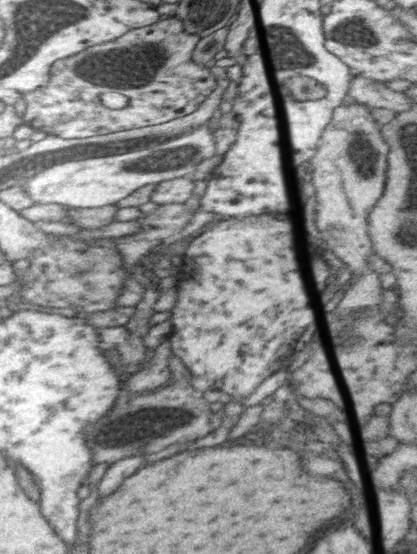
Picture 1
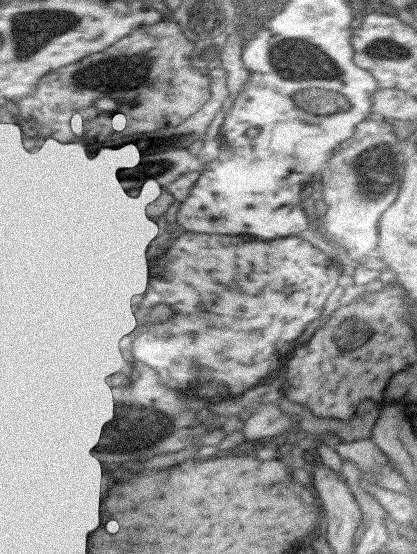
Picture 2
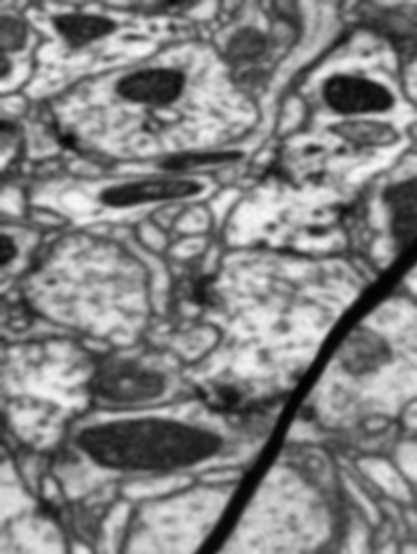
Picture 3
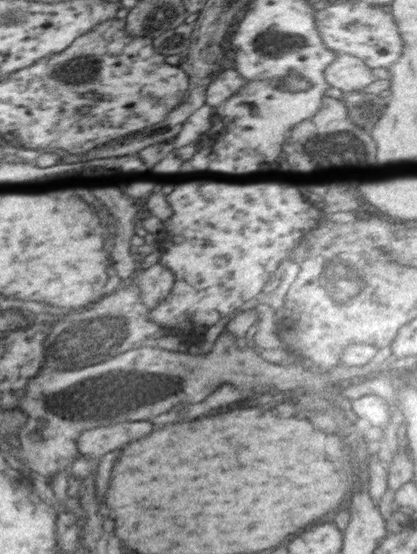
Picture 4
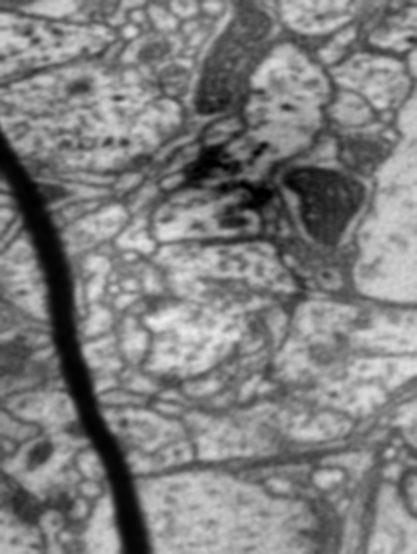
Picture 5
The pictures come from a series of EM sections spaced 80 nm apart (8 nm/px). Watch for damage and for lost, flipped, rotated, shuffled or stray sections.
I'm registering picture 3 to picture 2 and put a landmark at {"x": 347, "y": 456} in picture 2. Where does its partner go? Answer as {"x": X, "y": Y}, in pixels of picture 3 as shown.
{"x": 362, "y": 470}

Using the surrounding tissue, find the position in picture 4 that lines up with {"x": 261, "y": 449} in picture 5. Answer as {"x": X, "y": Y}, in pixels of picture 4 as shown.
{"x": 302, "y": 379}

